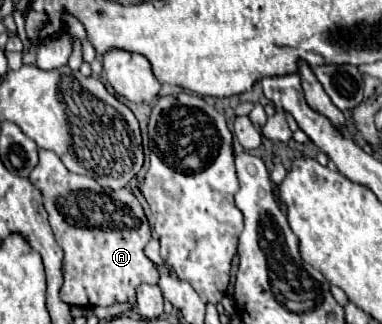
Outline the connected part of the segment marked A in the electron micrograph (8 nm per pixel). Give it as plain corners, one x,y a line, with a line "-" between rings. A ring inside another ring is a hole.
39,150
39,164
33,168
29,180
41,190
43,206
49,212
49,224
53,228
57,244
63,248
63,286
59,298
69,306
113,306
113,304
135,304
135,290
139,284
157,284
159,270
143,254
143,248
151,240
149,224
141,204
129,190
103,190
93,178
69,172
59,156
51,150

